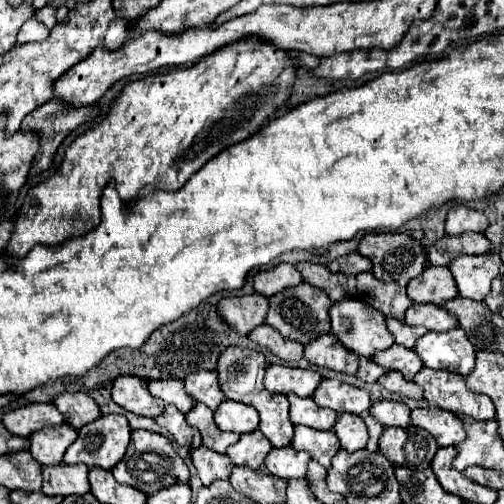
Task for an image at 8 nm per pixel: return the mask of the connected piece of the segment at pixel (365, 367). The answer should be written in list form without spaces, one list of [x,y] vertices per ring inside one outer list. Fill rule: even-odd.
[[[321,335],[309,345],[305,345],[305,359],[317,367],[327,367],[345,375],[357,375],[361,369],[361,377],[371,377],[369,383],[375,383],[387,371],[371,359],[361,359],[359,355],[347,351],[335,335]],[[369,371],[373,375],[369,375]]]

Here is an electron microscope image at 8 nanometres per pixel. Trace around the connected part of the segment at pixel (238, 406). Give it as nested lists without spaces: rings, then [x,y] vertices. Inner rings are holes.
[[[227,399],[217,407],[215,423],[217,427],[221,427],[221,431],[249,433],[259,427],[259,415],[253,407]]]

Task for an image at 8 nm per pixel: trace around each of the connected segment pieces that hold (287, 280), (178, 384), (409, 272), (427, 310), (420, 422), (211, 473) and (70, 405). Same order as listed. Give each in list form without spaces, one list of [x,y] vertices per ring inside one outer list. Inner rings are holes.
[[[281,263],[271,271],[259,271],[255,275],[255,291],[265,297],[271,297],[287,287],[295,287],[301,281],[303,281],[303,277],[295,265]]]
[[[165,379],[165,381],[149,381],[149,391],[153,397],[161,399],[163,403],[175,405],[181,413],[189,413],[195,405],[193,397],[187,395],[185,385],[181,379]]]
[[[369,233],[361,239],[357,251],[363,257],[371,259],[373,275],[385,283],[395,281],[395,283],[407,285],[413,277],[421,275],[421,271],[425,271],[427,267],[427,255],[425,255],[423,245],[417,239],[409,237],[407,233]]]
[[[411,305],[405,315],[407,325],[425,325],[429,331],[451,331],[457,317],[449,315],[441,305]]]
[[[429,407],[429,409],[413,409],[411,411],[411,423],[415,427],[427,429],[439,447],[447,445],[459,445],[465,439],[465,429],[463,421],[449,411],[443,411],[439,407]]]
[[[199,447],[191,451],[191,461],[203,481],[203,485],[209,485],[217,479],[229,479],[231,471],[233,471],[233,463],[227,459],[227,455],[221,453],[213,453],[207,447]]]
[[[63,393],[59,397],[55,397],[55,405],[59,401],[59,411],[65,417],[65,423],[69,423],[69,427],[79,429],[83,425],[87,425],[89,421],[95,421],[101,417],[99,405],[83,393]]]

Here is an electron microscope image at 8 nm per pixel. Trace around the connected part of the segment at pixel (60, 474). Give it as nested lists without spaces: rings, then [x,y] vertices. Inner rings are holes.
[[[57,465],[43,467],[43,493],[45,495],[83,495],[89,491],[87,465]]]

